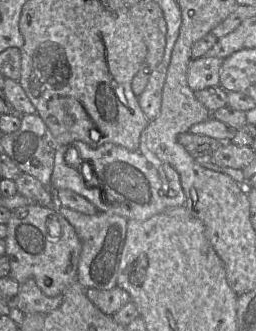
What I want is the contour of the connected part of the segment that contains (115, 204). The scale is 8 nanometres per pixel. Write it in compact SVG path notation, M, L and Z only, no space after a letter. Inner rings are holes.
M81 141L59 145L55 151L54 168L50 187L54 193L68 189L90 201L98 211L118 214L127 220L145 221L168 208L186 204L178 172L168 163L153 166L139 151L129 151L115 144L91 148ZM68 147L75 149L82 162L89 162L98 187L89 187L82 177L82 168L70 166L65 161Z

